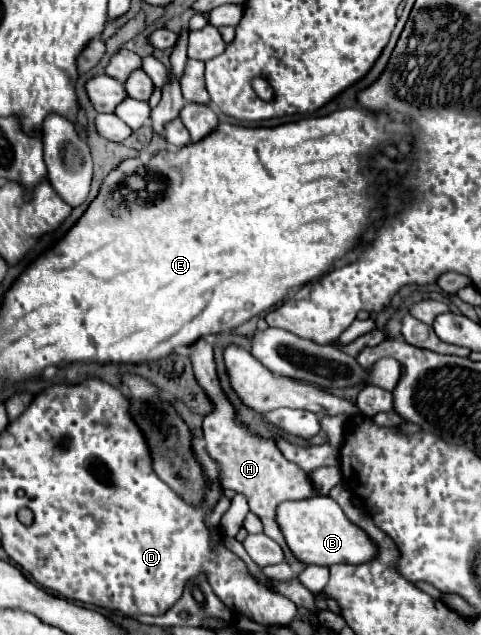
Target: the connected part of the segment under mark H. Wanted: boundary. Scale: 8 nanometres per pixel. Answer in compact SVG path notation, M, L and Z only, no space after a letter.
M200 338L194 344L190 344L188 350L190 350L194 376L216 406L214 412L204 418L202 430L204 430L204 448L206 448L208 456L218 464L218 470L220 470L220 474L218 474L220 486L244 494L248 498L250 510L262 520L264 534L268 534L272 540L276 540L282 546L288 564L292 564L296 568L298 566L304 568L304 564L294 560L290 550L286 550L286 542L282 542L282 532L278 530L278 526L274 522L274 508L286 500L312 498L314 486L310 486L308 474L298 470L298 466L294 466L292 462L288 462L272 440L264 440L260 436L250 434L238 420L234 420L234 416L236 416L234 408L226 400L226 396L218 384L218 378L216 378L216 364L214 364L214 352L212 352L210 342L206 342L206 338Z

